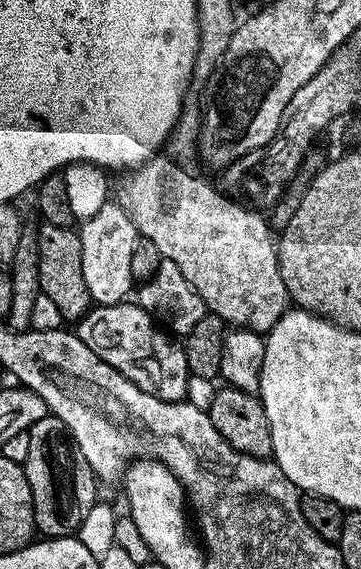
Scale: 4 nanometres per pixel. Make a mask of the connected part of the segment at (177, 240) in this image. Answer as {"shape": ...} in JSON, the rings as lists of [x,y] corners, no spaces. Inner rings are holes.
{"shape":[[[192,104],[186,105],[181,111],[177,127],[170,134],[163,149],[150,162],[145,162],[124,175],[125,183],[121,186],[119,202],[134,222],[138,235],[155,244],[162,258],[177,265],[179,272],[183,272],[195,292],[205,301],[206,307],[222,322],[237,328],[268,332],[291,306],[291,299],[277,263],[277,242],[274,235],[273,238],[269,235],[271,226],[266,215],[264,218],[263,215],[256,214],[261,213],[256,209],[248,210],[229,198],[221,198],[220,192],[207,179],[201,178],[197,171],[197,145],[202,119],[200,109],[196,110]]]}

